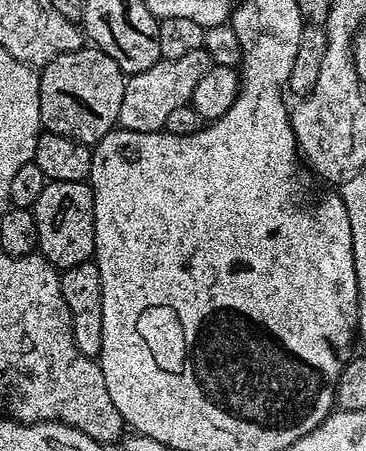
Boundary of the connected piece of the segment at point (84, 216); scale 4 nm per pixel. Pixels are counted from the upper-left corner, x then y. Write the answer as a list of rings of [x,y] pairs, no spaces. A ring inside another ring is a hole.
[[[48,182],[37,196],[33,213],[37,220],[38,253],[60,271],[92,261],[95,252],[95,197],[87,182]]]

